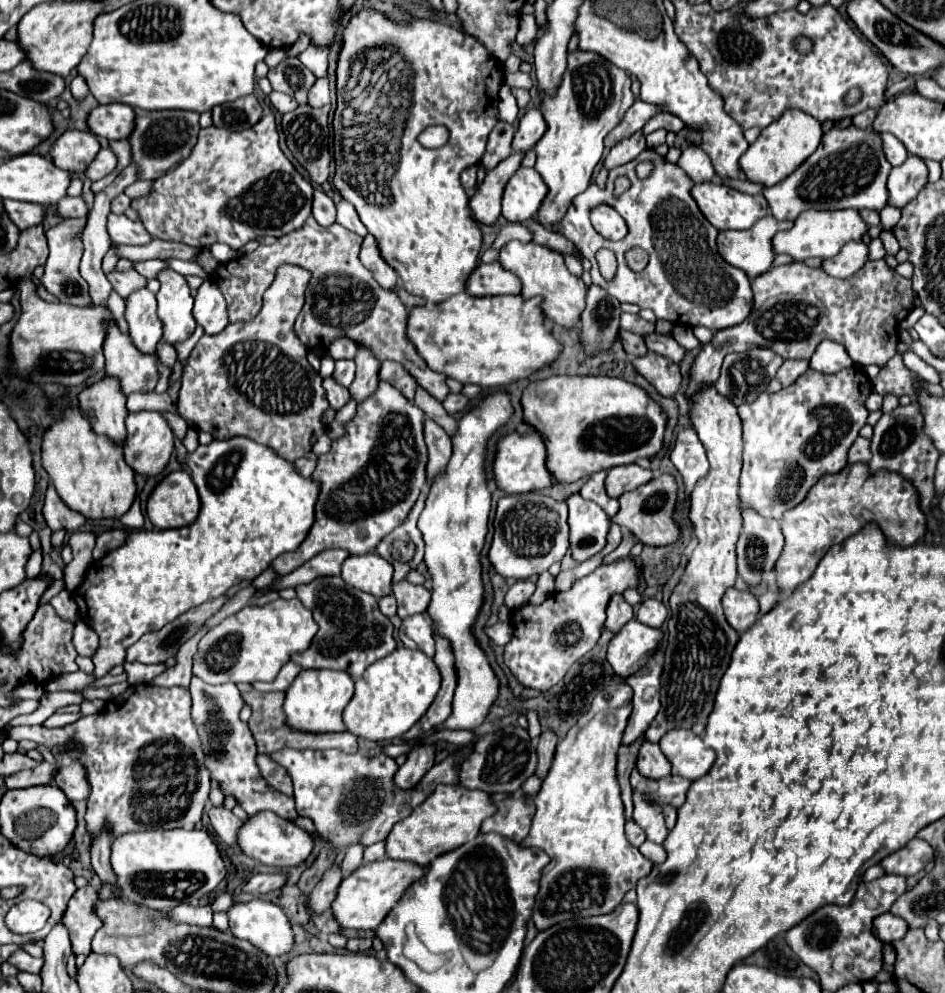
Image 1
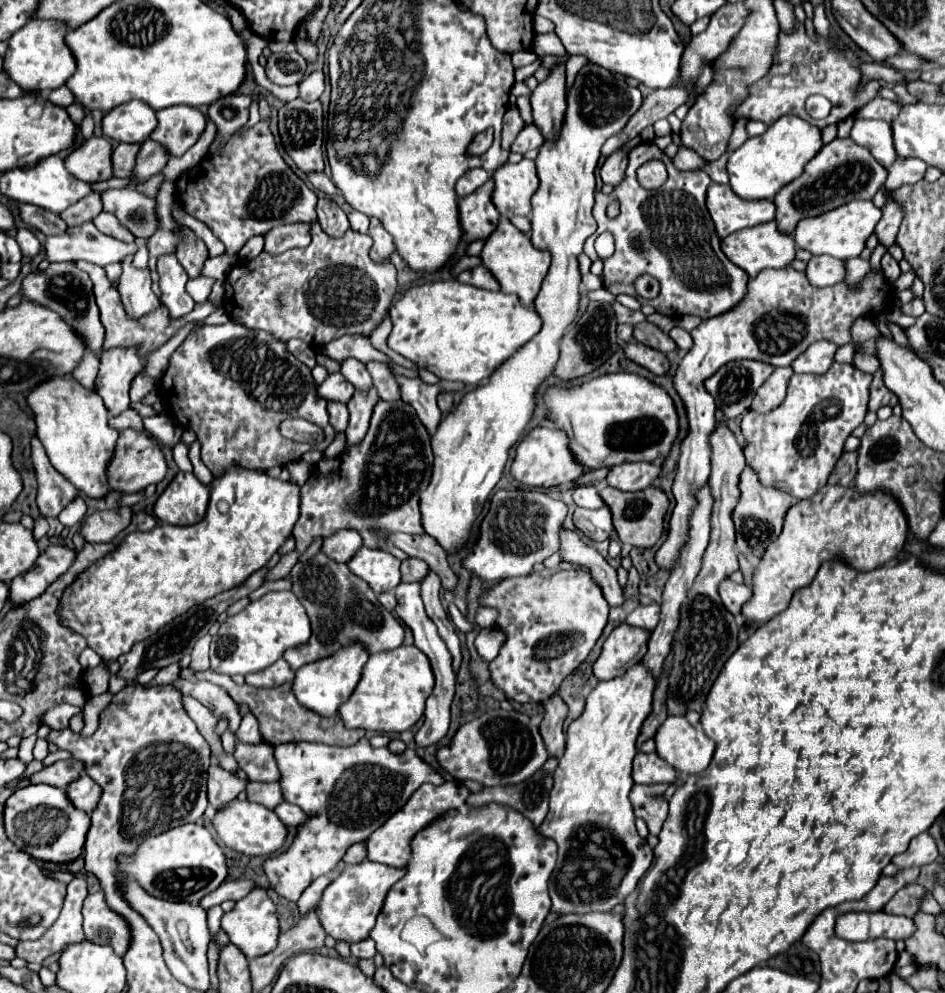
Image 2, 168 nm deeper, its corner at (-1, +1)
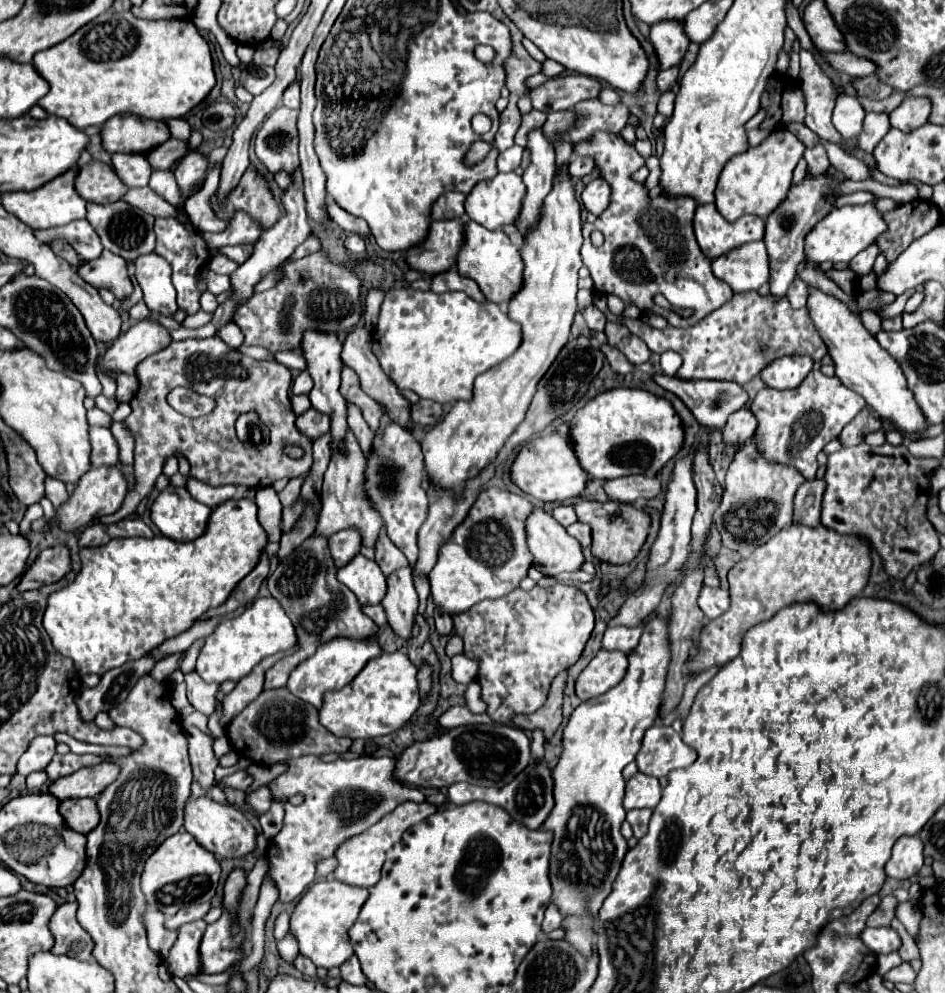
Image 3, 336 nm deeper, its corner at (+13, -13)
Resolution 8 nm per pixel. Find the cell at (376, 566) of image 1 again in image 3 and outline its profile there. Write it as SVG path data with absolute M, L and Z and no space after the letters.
M357 554L349 564L339 568L337 580L345 584L359 600L361 606L365 604L379 604L387 592L385 576L375 560Z

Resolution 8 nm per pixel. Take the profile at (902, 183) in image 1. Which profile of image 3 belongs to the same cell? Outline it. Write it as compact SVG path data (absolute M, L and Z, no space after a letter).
M873 244L873 246L869 246L867 250L859 252L859 254L847 264L847 268L853 270L855 276L871 274L871 272L873 272L873 262L875 262L877 254L879 254L879 248L877 248L877 244Z

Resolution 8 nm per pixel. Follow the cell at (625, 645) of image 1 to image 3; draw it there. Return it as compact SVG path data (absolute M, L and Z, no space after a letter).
M599 650L597 656L579 674L575 682L575 694L581 700L601 696L609 688L617 686L617 682L625 676L625 670L627 670L627 654L617 650L613 652Z

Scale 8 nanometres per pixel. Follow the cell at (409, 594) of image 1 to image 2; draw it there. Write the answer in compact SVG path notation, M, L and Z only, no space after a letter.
M411 558L407 562L401 562L401 582L423 582L423 576L427 576L429 566L417 558Z

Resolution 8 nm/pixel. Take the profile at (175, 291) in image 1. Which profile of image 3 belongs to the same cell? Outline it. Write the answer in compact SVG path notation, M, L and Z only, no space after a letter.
M155 252L141 254L135 258L135 276L149 310L163 316L173 316L177 304L175 286L171 282L171 266Z

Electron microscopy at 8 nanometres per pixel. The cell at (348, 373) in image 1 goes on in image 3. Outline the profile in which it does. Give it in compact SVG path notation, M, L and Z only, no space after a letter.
M309 408L305 414L301 414L301 416L297 418L295 426L297 426L297 430L299 430L303 436L307 436L309 440L315 442L317 438L321 438L323 434L329 432L329 416L321 414L321 412L313 410L313 408Z

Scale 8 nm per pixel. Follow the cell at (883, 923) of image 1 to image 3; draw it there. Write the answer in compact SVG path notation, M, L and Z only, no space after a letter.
M865 928L861 940L875 954L889 954L901 946L901 938L893 928Z

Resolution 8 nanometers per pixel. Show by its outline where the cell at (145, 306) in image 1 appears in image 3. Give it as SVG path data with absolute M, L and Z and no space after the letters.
M103 250L99 258L85 262L77 272L81 278L85 278L85 282L95 282L97 286L111 290L117 300L133 292L133 284L127 274L127 262L109 250Z

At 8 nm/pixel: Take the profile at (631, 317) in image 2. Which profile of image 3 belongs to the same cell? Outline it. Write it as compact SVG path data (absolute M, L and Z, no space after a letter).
M589 304L587 308L583 308L581 314L583 314L583 318L585 318L585 322L587 322L587 326L589 326L591 330L605 330L607 318L605 318L603 312L599 312L593 304Z

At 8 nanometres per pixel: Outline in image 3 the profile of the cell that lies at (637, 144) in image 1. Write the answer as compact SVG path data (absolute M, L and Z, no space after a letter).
M595 178L593 182L589 182L589 186L581 194L583 206L587 208L587 212L595 216L599 216L605 210L605 206L609 206L609 198L611 198L611 188L605 186L601 178Z

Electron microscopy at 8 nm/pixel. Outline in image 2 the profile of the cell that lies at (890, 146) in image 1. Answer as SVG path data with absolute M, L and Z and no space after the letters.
M857 120L851 128L851 138L865 146L885 168L897 160L891 126L885 120Z

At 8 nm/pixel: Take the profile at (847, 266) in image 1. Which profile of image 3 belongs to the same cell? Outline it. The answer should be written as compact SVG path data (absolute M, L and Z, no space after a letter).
M795 278L793 284L791 284L791 288L789 288L789 292L787 292L789 304L791 304L795 310L797 310L797 308L803 308L803 306L807 304L807 296L809 296L809 284L803 282L803 280L799 280L799 278Z

